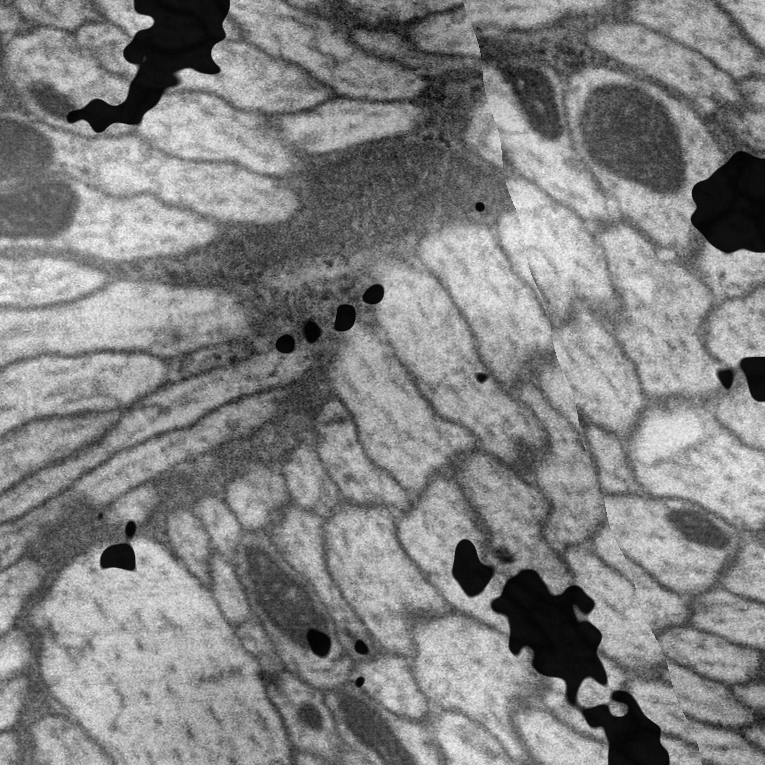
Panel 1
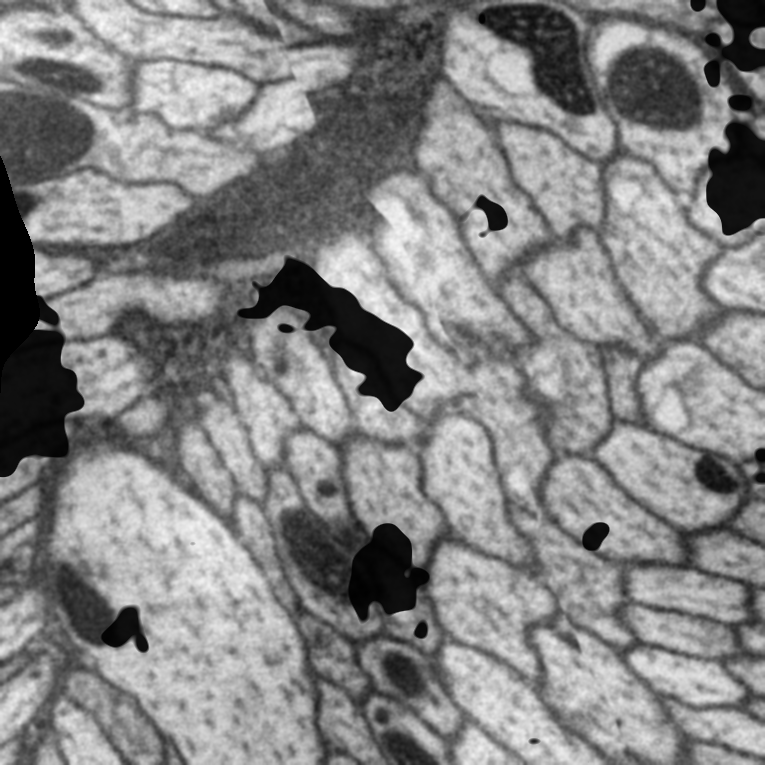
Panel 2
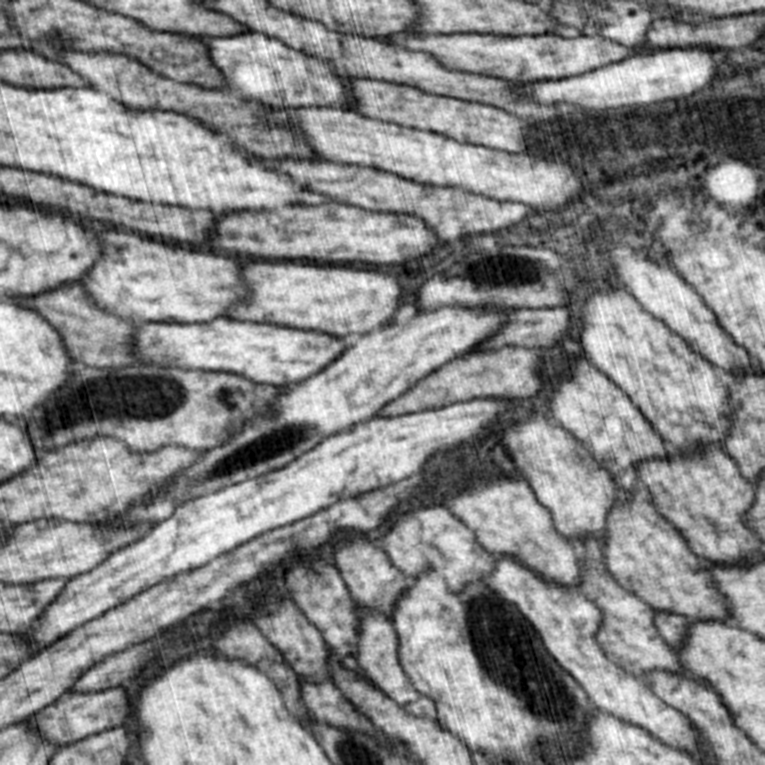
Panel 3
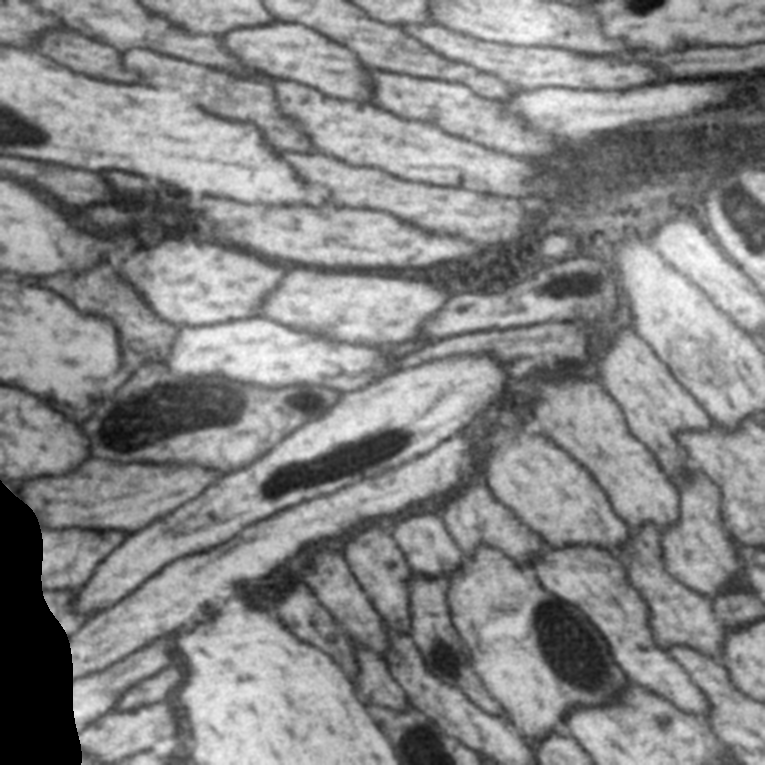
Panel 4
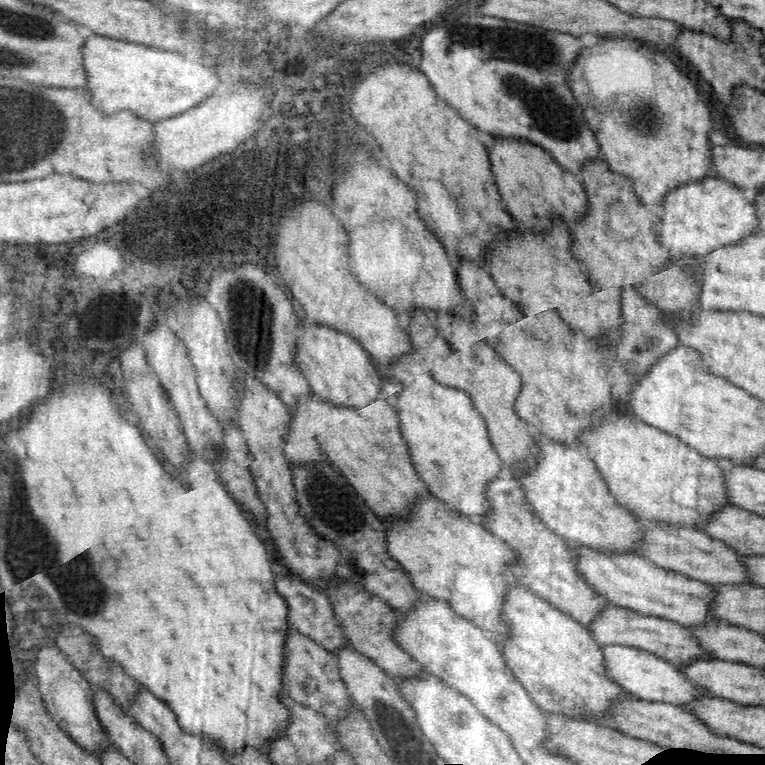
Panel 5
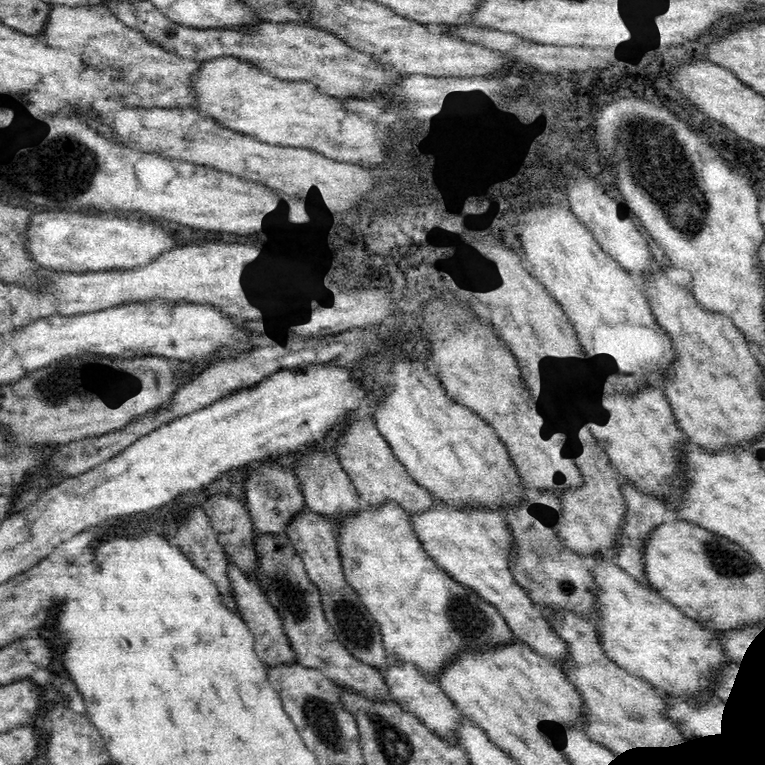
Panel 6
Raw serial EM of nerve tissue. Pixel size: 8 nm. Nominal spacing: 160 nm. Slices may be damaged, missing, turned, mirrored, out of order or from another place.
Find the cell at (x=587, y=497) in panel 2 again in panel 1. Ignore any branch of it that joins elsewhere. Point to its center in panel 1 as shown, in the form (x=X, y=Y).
(x=611, y=613)

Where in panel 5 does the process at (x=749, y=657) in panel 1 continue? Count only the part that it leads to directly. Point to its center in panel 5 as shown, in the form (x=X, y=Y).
(x=625, y=579)

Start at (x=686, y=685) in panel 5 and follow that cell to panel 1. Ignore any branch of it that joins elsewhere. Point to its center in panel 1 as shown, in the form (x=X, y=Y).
(x=676, y=762)

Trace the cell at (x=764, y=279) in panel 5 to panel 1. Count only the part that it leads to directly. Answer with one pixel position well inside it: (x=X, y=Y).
(x=762, y=334)

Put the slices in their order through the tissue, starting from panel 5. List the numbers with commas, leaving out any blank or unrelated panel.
5, 2, 1, 6, 4, 3

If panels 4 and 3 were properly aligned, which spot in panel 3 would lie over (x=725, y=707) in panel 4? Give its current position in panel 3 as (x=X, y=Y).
(x=643, y=689)

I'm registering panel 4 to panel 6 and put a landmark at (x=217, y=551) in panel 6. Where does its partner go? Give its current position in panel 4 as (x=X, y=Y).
(x=296, y=579)

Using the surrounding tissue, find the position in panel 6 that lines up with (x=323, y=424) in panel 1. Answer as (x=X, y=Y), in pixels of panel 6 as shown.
(x=318, y=394)

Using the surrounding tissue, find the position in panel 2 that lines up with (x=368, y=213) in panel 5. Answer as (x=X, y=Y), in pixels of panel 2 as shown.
(x=369, y=186)

